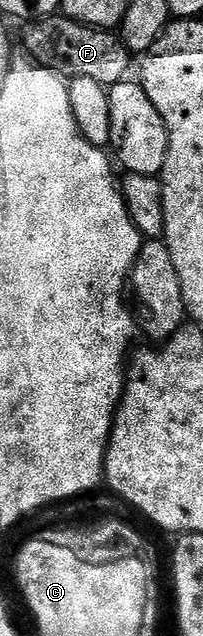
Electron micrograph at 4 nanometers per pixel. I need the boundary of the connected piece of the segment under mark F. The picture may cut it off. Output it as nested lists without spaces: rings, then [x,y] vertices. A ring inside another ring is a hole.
[[[48,17],[32,22],[23,35],[23,47],[28,56],[40,67],[57,71],[68,80],[93,77],[103,87],[111,88],[128,78],[133,56],[118,34],[102,27],[87,27],[75,19]]]

